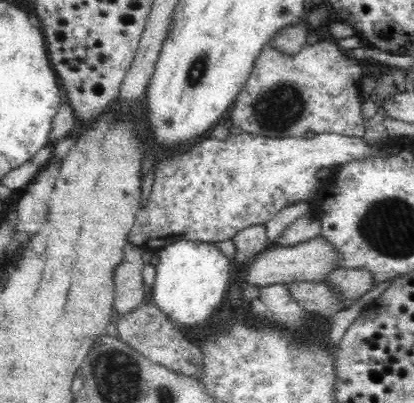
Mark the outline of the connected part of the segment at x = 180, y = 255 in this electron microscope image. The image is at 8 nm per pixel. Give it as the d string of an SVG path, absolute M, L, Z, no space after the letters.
M181 238L174 244L155 250L159 262L155 266L157 276L152 284L153 303L169 320L178 325L179 330L185 331L191 337L195 328L203 328L214 312L221 308L221 302L225 302L229 280L232 280L233 276L229 268L229 260L221 254L222 250L217 250L213 244L216 243L205 244L205 241L189 241L187 238Z

